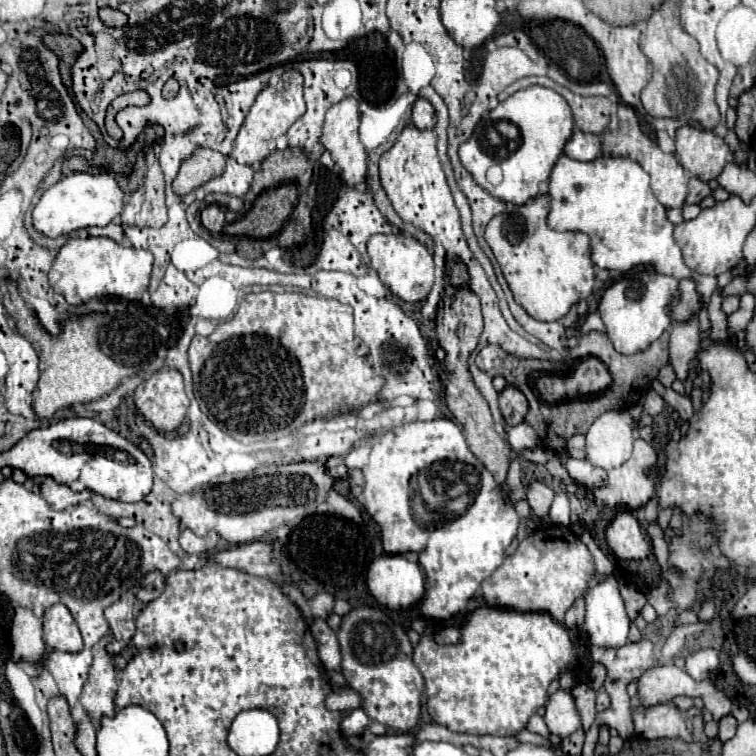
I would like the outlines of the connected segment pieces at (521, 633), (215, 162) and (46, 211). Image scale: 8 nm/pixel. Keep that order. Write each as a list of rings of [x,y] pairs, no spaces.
[[[481,607],[467,617],[461,633],[463,637],[459,645],[439,645],[431,635],[423,635],[413,651],[413,663],[425,679],[429,717],[435,723],[459,733],[501,737],[519,733],[525,729],[529,717],[547,703],[549,683],[575,659],[575,647],[567,629],[557,621],[551,621],[549,613],[519,613]]]
[[[197,147],[193,155],[181,163],[179,175],[173,181],[173,191],[177,195],[185,195],[201,187],[211,177],[221,175],[223,169],[225,169],[225,157],[219,151]]]
[[[71,173],[61,177],[53,187],[49,187],[39,203],[33,209],[33,225],[37,231],[41,231],[47,237],[59,237],[59,235],[69,235],[71,231],[85,229],[91,225],[105,227],[109,225],[125,205],[125,193],[111,177],[109,173]]]

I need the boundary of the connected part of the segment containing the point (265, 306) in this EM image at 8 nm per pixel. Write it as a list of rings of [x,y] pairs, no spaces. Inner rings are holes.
[[[249,293],[239,303],[233,319],[215,327],[209,337],[195,335],[189,347],[195,399],[201,411],[223,431],[237,435],[287,435],[301,425],[331,413],[361,411],[377,401],[383,377],[373,373],[365,357],[357,355],[353,333],[353,309],[337,299],[311,297],[307,293]]]

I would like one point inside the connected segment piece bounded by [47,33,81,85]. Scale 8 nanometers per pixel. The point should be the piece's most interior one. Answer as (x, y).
(65, 47)

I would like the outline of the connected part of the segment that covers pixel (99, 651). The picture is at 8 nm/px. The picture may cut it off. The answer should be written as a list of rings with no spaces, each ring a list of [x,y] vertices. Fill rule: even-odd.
[[[105,635],[95,647],[93,647],[93,663],[89,669],[89,679],[83,685],[83,691],[79,695],[79,703],[91,717],[93,725],[99,729],[101,717],[115,717],[115,705],[113,697],[117,691],[115,683],[115,665],[105,649],[105,645],[111,641],[111,635]]]

